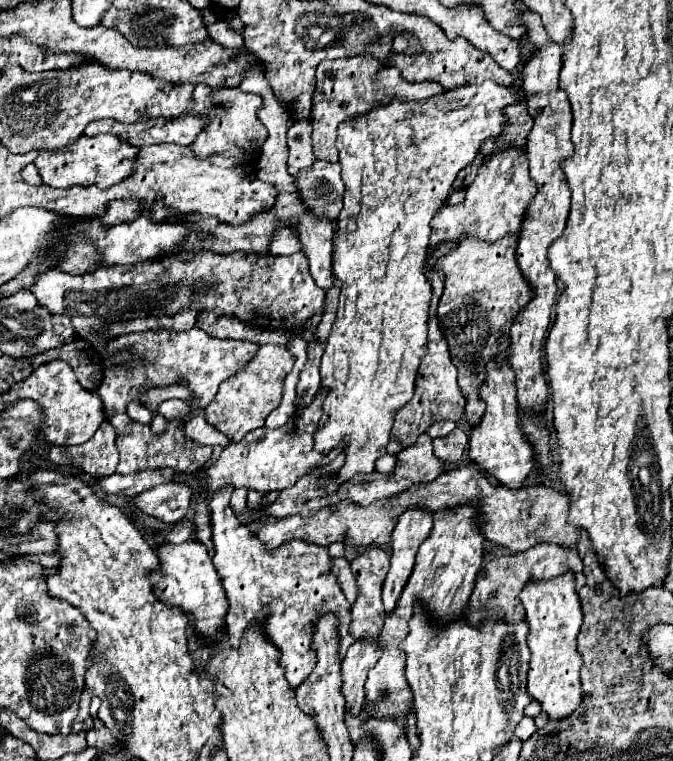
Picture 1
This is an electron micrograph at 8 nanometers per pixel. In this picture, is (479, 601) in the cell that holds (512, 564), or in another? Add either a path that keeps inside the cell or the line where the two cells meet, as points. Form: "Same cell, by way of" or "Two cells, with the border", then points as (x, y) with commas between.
Same cell, by way of (505, 575), (483, 595)

